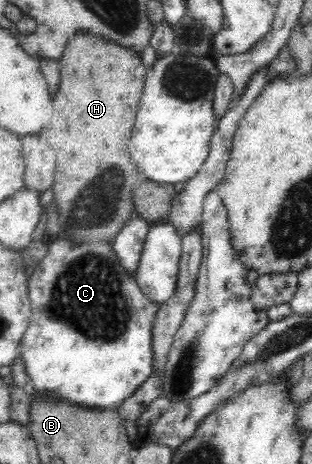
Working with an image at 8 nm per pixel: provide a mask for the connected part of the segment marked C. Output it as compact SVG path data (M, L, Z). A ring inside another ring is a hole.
M68 240L49 242L48 254L34 266L33 273L28 279L28 298L30 298L33 315L20 344L22 346L21 359L29 378L28 388L31 388L31 392L41 397L49 397L49 399L67 401L68 404L75 404L80 408L117 409L124 399L128 399L140 385L144 384L146 379L151 377L153 373L153 319L160 305L153 304L145 297L135 278L119 264L115 251L107 243L90 244L89 242L76 246Z

